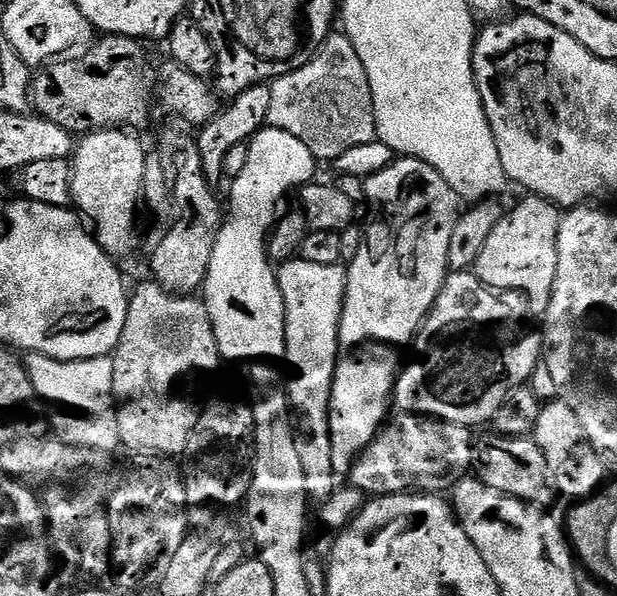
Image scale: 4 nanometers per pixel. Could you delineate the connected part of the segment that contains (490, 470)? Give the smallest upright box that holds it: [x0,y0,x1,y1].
[476,434,559,506]

